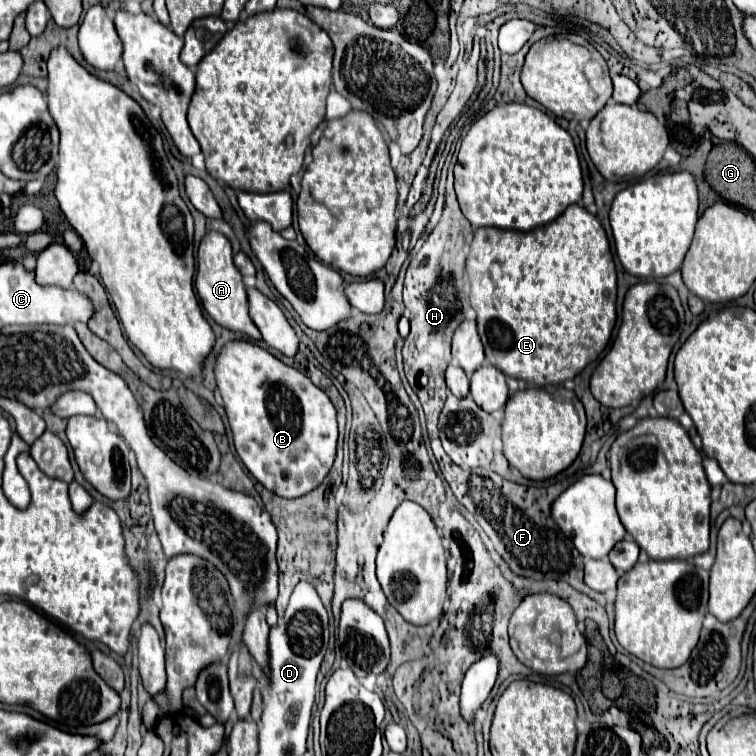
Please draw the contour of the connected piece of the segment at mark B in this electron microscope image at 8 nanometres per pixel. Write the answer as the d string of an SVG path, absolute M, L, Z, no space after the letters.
M250 340L226 342L214 360L214 376L224 400L224 410L230 422L234 448L248 472L266 490L282 498L298 498L318 488L336 460L338 442L336 408L326 396L326 392L320 390L306 374L302 374L294 366L284 364L266 348L256 346Z

